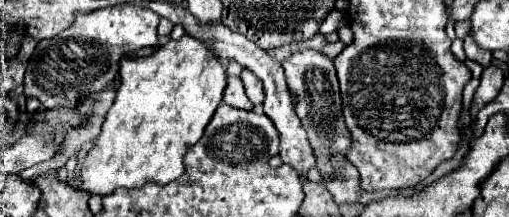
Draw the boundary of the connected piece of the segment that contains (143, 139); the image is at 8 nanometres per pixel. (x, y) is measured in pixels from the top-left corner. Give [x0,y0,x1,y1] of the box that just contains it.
[81,35,227,195]

